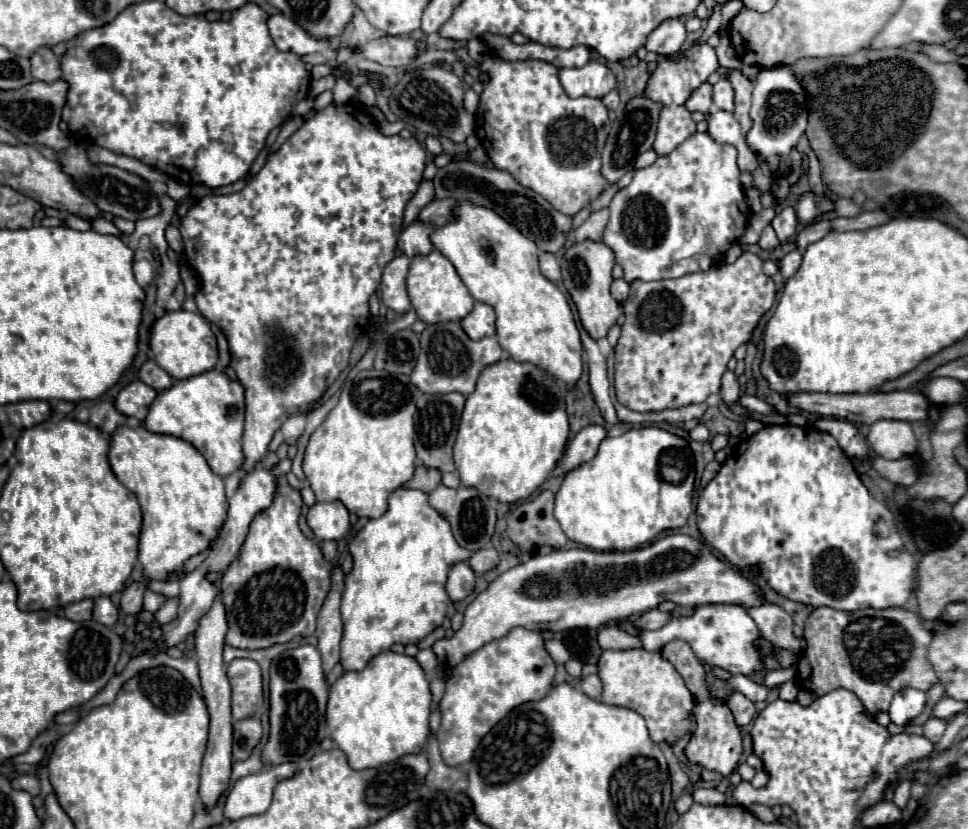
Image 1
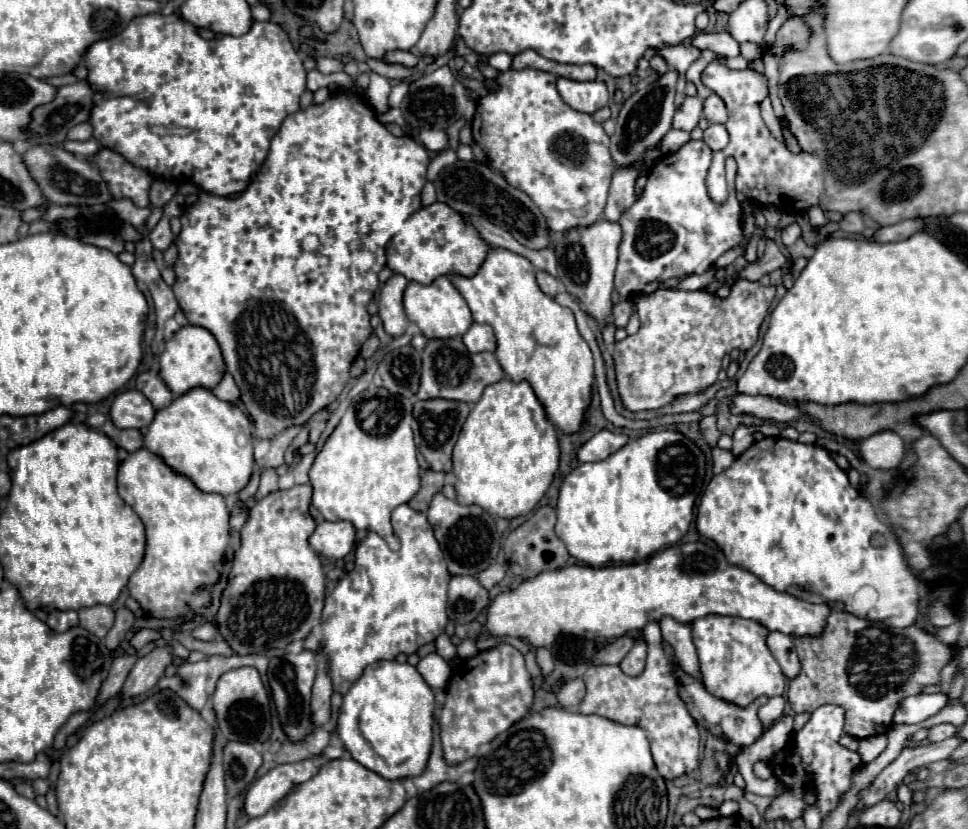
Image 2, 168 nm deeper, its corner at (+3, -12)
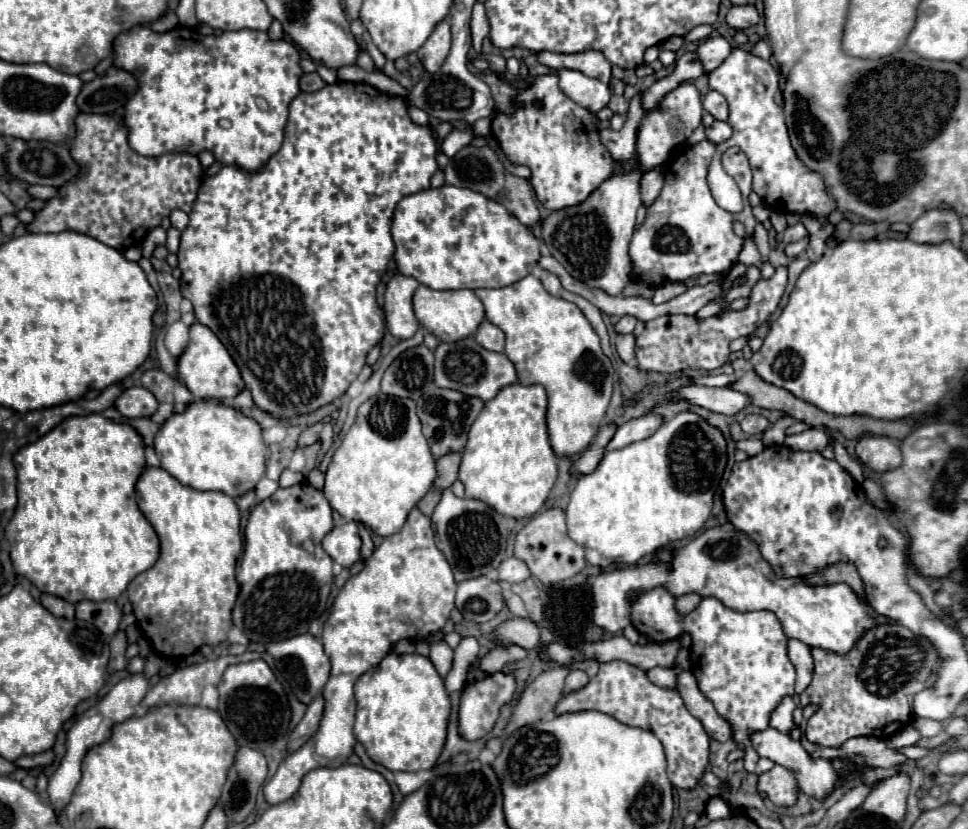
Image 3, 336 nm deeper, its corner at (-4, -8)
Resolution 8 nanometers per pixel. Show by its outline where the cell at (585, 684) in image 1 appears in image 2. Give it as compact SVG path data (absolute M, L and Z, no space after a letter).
M574 679L574 681L566 683L566 685L560 689L558 701L560 701L560 705L562 705L564 709L576 709L576 707L582 703L584 695L586 695L586 685L584 685L584 681L582 681L582 679Z

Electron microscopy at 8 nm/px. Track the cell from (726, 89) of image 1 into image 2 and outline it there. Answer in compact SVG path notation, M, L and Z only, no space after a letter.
M712 93L708 99L704 99L704 115L710 123L726 123L728 111L724 101Z

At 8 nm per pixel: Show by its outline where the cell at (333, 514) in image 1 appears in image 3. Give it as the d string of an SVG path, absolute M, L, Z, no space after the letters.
M355 521L335 527L323 539L323 549L341 567L351 567L361 559L361 537Z

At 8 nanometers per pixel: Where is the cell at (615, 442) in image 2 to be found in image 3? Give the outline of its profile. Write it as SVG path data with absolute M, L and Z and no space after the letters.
M651 413L651 415L643 415L639 419L631 419L627 423L623 423L615 437L611 439L611 443L607 445L607 449L621 449L629 443L635 443L635 441L641 441L641 439L647 439L651 437L659 427L663 425L663 417L657 415L657 413Z

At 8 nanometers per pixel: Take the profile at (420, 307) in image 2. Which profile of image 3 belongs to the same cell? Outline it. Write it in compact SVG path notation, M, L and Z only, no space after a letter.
M419 285L413 295L415 317L429 333L433 333L443 343L455 343L455 339L465 339L475 335L477 327L485 319L485 307L477 299L475 291L459 289L459 291L435 291L425 285Z

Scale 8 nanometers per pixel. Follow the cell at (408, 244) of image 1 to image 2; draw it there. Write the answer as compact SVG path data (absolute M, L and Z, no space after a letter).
M434 203L430 207L418 209L402 227L402 231L392 239L386 249L388 267L394 273L404 275L408 281L432 283L438 275L460 273L474 275L478 265L484 261L488 243L484 243L478 233L460 217L460 213L452 211L444 203Z

